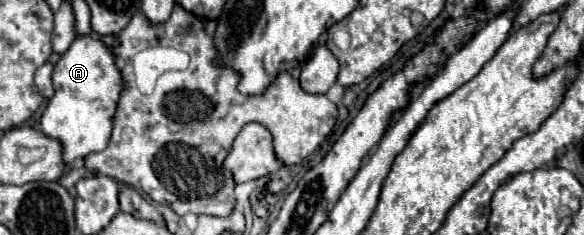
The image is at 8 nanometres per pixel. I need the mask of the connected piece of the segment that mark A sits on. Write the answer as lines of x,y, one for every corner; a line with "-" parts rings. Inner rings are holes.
78,36
54,66
52,82
54,96
46,104
38,130
62,144
64,164
86,158
90,152
104,150
112,132
112,116
116,112
116,100
120,98
120,84
124,84
106,44
92,36

